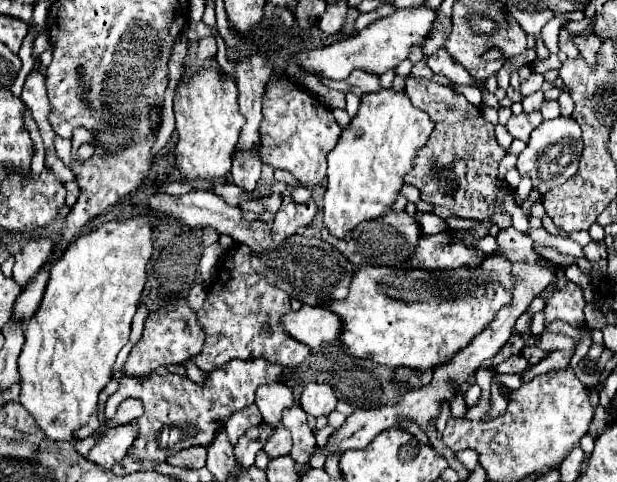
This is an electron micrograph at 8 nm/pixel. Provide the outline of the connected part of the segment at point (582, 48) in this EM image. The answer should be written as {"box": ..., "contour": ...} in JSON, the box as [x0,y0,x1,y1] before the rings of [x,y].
{"box":[573,33,601,65],"contour":[[[593,33],[593,35],[589,35],[587,39],[585,39],[585,37],[575,37],[573,43],[575,43],[575,47],[579,49],[581,57],[583,57],[589,65],[595,65],[595,57],[597,57],[597,51],[599,51],[599,47],[601,47],[601,39]]]}

